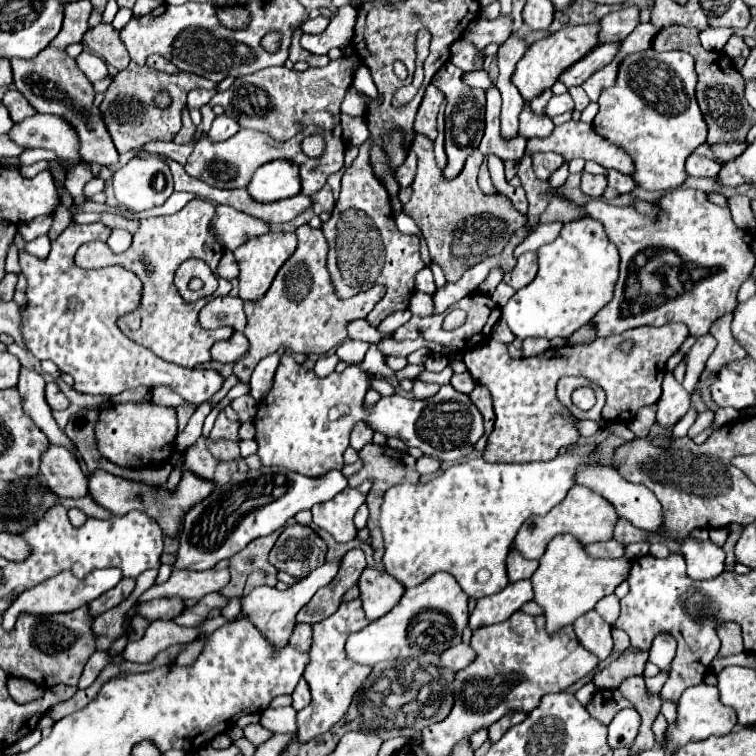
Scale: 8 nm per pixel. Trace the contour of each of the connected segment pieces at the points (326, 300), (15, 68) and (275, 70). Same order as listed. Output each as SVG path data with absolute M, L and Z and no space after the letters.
M300 225L296 229L298 247L294 255L280 267L276 279L262 299L248 303L244 301L244 311L248 325L244 335L250 341L248 353L236 361L234 373L240 381L250 381L250 375L258 361L266 355L276 353L280 347L288 347L294 353L328 353L338 347L346 337L346 323L354 319L366 319L370 309L384 297L384 285L376 285L358 295L358 299L338 299L334 295L330 275L326 271L326 253L328 245L322 235L322 229L312 229L310 225Z
M48 47L44 53L36 55L32 61L14 59L10 61L14 87L30 101L30 105L38 113L58 113L68 119L78 135L80 135L80 155L84 161L92 161L98 165L114 165L118 163L118 151L100 117L98 107L94 107L94 89L86 75L78 69L76 61L66 55L66 51Z
M346 57L330 61L326 67L310 67L302 73L286 67L268 67L260 73L238 77L230 89L212 99L212 105L222 105L224 113L236 119L240 127L264 131L276 141L288 141L304 127L334 131L340 125L340 103L350 85L352 65L346 61Z

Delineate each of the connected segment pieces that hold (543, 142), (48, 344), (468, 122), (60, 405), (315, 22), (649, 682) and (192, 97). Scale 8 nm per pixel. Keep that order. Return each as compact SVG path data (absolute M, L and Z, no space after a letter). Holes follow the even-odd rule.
M568 121L564 125L558 125L554 129L554 133L546 139L528 139L528 147L526 147L530 153L538 153L538 151L554 151L554 153L560 153L564 157L564 161L572 161L576 157L582 157L582 159L592 159L596 161L598 165L606 167L606 169L618 169L626 175L632 175L634 171L634 165L632 165L632 159L616 145L604 141L594 129L592 125L586 125L582 121Z
M102 221L90 223L90 225L68 225L62 235L52 243L52 251L46 261L36 261L24 250L19 252L19 263L22 267L22 275L28 281L26 287L26 305L20 309L20 331L24 345L36 359L50 359L54 361L60 371L74 377L74 387L80 393L90 395L118 395L128 389L156 389L160 385L170 387L174 393L184 397L188 403L204 403L214 393L218 393L224 385L224 377L214 369L184 369L178 365L172 365L168 361L162 361L154 353L150 353L146 347L134 343L128 339L116 321L124 317L124 313L132 313L136 305L140 305L140 279L136 273L124 269L124 267L106 267L106 269L82 269L74 263L74 253L82 243L88 241L106 241L110 237L112 229L104 225Z
M448 61L432 79L432 83L446 95L446 101L448 101L446 103L446 133L450 133L450 141L446 141L448 163L442 169L446 179L452 179L460 173L460 169L464 167L466 157L478 147L478 143L482 139L482 133L484 133L484 103L486 103L484 91L466 87L460 81L460 77L462 77L462 71ZM480 101L482 101L482 105L480 105Z
M56 383L46 385L46 401L52 409L66 409L68 407L68 399L64 397L64 393L58 389Z
M316 17L316 19L308 19L306 23L304 23L304 27L302 27L302 31L304 33L322 33L326 27L328 27L328 19L326 17Z
M660 671L656 677L646 679L646 687L648 687L648 691L650 691L650 693L658 693L658 691L662 689L662 685L666 683L666 679L668 679L668 673L664 673L664 671Z
M194 89L188 93L188 109L200 109L202 105L206 105L212 97L216 95L216 91L206 91L206 89Z

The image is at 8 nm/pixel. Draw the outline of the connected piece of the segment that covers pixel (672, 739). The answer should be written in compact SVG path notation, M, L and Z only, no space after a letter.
M700 683L700 685L688 687L682 693L680 701L678 701L678 717L676 717L676 721L670 723L668 729L666 729L666 749L676 753L686 743L702 741L702 739L708 739L712 735L726 735L726 733L730 733L734 729L736 723L738 723L736 713L730 707L720 703L718 689L714 685Z

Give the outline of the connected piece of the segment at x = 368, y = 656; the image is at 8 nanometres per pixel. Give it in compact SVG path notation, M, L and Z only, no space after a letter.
M434 573L424 583L406 589L400 603L384 617L372 621L346 641L346 653L352 661L374 667L380 661L408 659L422 653L442 653L460 643L462 631L468 625L468 597L450 573Z

